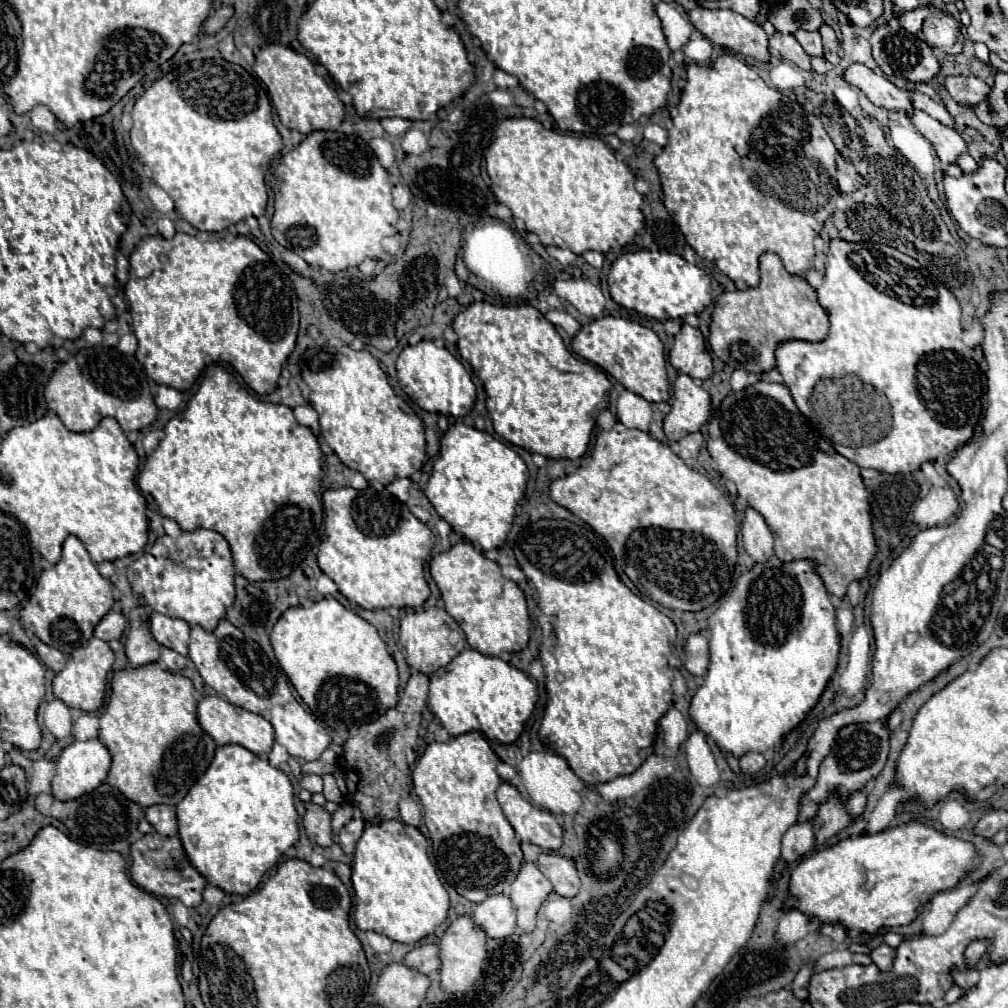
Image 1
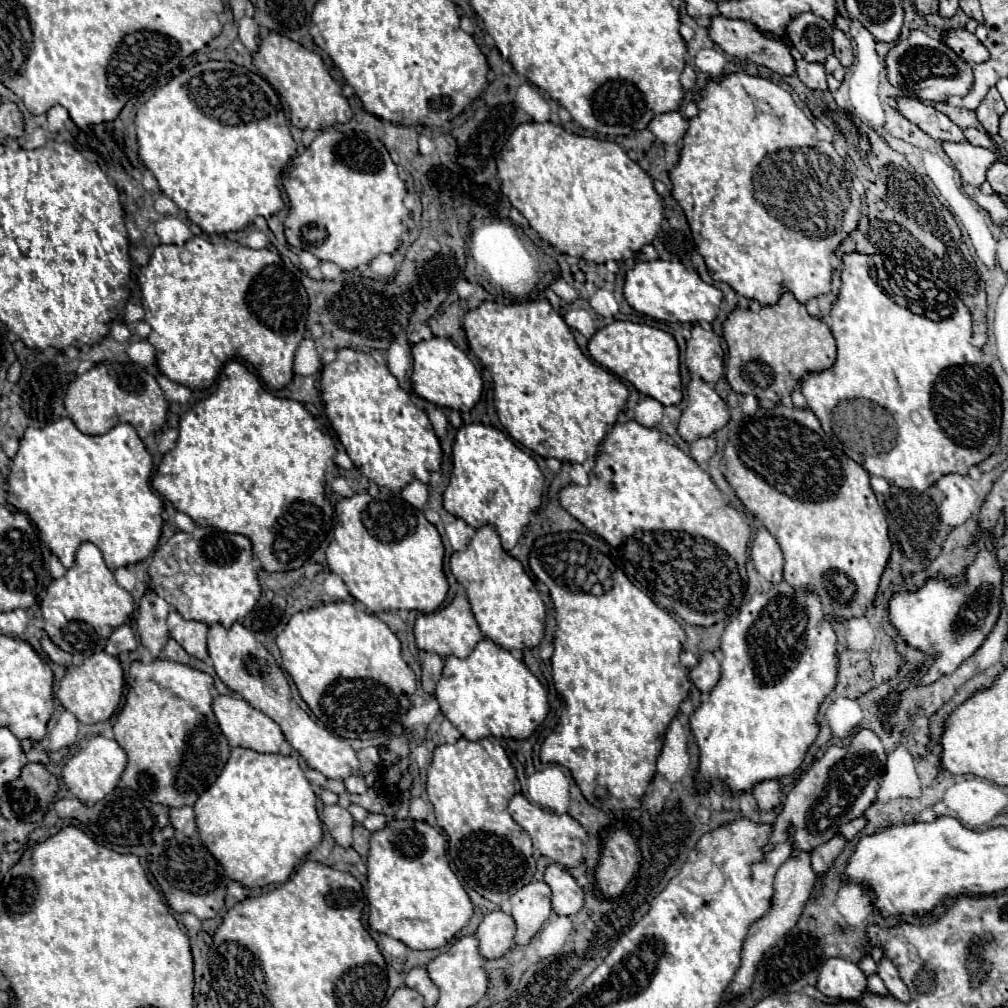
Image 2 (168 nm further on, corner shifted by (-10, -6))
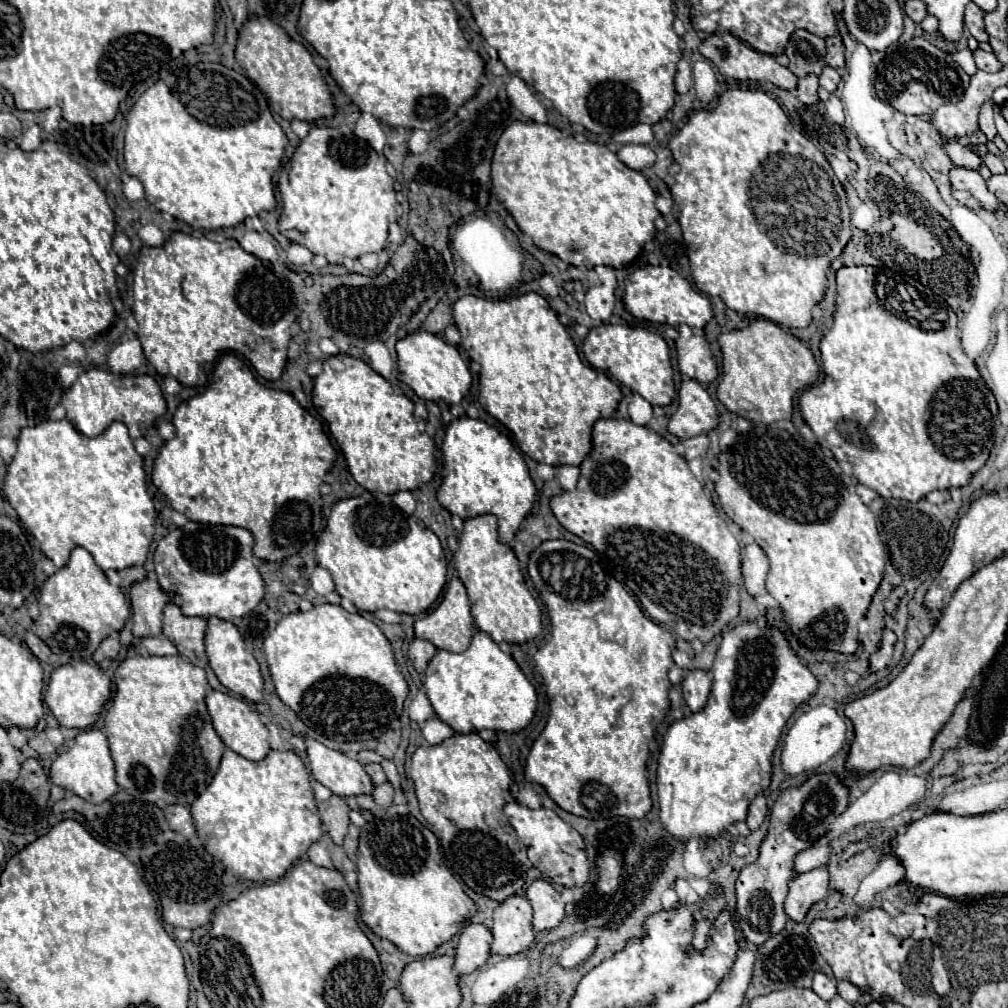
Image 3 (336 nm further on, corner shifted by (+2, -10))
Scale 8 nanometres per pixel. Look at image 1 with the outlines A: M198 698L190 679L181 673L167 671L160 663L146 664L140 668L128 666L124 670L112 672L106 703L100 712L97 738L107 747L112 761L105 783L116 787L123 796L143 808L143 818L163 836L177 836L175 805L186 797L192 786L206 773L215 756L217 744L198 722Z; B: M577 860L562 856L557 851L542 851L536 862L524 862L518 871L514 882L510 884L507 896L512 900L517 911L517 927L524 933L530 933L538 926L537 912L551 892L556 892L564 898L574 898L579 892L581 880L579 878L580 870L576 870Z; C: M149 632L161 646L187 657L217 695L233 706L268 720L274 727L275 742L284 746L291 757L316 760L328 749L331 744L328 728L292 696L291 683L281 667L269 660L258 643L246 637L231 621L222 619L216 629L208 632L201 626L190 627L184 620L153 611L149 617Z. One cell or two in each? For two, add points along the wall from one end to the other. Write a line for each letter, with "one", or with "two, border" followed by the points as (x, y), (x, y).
A: two, border (174, 806), (166, 803), (156, 803), (144, 809)
B: two, border (535, 862), (539, 870), (551, 883), (553, 889)
C: two, border (191, 627), (188, 632), (187, 657)

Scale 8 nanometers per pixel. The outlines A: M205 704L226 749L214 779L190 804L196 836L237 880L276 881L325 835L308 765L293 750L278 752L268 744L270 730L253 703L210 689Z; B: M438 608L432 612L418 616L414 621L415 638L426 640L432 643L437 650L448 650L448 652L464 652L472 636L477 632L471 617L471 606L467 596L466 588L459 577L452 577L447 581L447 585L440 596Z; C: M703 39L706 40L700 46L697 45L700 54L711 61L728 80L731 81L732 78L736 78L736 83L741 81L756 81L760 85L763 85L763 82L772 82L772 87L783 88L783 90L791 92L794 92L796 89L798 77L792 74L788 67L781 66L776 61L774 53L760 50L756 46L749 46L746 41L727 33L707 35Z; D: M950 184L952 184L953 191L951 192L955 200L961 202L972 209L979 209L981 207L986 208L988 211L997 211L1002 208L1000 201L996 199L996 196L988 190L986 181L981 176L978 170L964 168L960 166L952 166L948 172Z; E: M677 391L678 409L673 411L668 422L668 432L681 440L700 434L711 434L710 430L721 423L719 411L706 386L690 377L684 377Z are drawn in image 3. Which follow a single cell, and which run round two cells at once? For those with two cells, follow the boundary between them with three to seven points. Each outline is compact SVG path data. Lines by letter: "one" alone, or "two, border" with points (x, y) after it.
A: two, border (273, 747), (261, 759), (257, 760), (249, 759), (231, 749), (226, 749)
B: one
C: one
D: two, border (953, 189), (966, 190), (981, 206)
E: one

